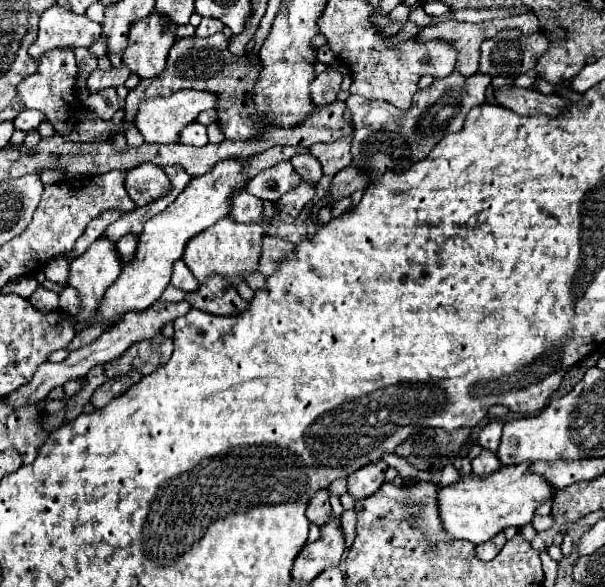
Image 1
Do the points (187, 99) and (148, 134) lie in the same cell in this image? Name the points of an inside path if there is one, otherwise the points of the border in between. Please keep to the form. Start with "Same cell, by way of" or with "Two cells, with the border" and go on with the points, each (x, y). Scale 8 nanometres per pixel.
Same cell, by way of (152, 119)

